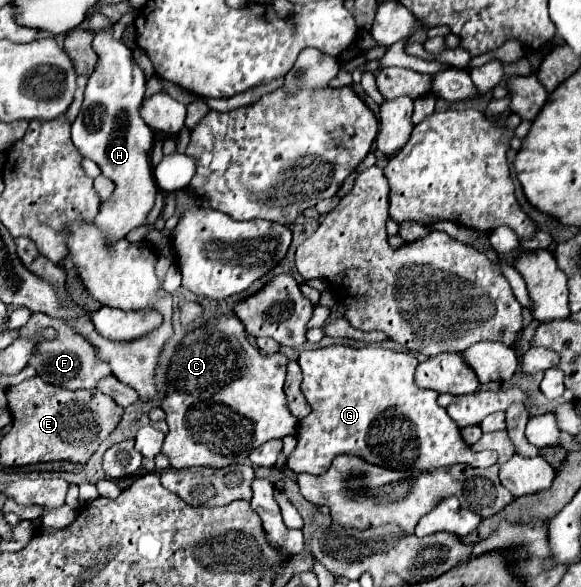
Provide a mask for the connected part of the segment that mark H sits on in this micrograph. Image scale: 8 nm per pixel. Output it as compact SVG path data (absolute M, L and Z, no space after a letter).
M113 30L97 32L93 50L99 60L93 76L89 76L81 112L71 126L71 138L77 150L85 158L93 160L101 172L115 182L113 198L101 204L101 212L95 218L95 224L103 230L105 240L111 244L125 238L131 228L147 226L147 216L157 194L149 160L153 132L139 116L139 108L145 98L145 76L135 64L131 50L123 42L113 40Z

